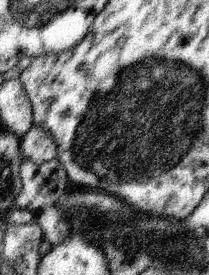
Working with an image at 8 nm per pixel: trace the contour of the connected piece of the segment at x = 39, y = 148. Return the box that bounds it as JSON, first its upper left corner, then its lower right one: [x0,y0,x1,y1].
[20,127,58,163]

